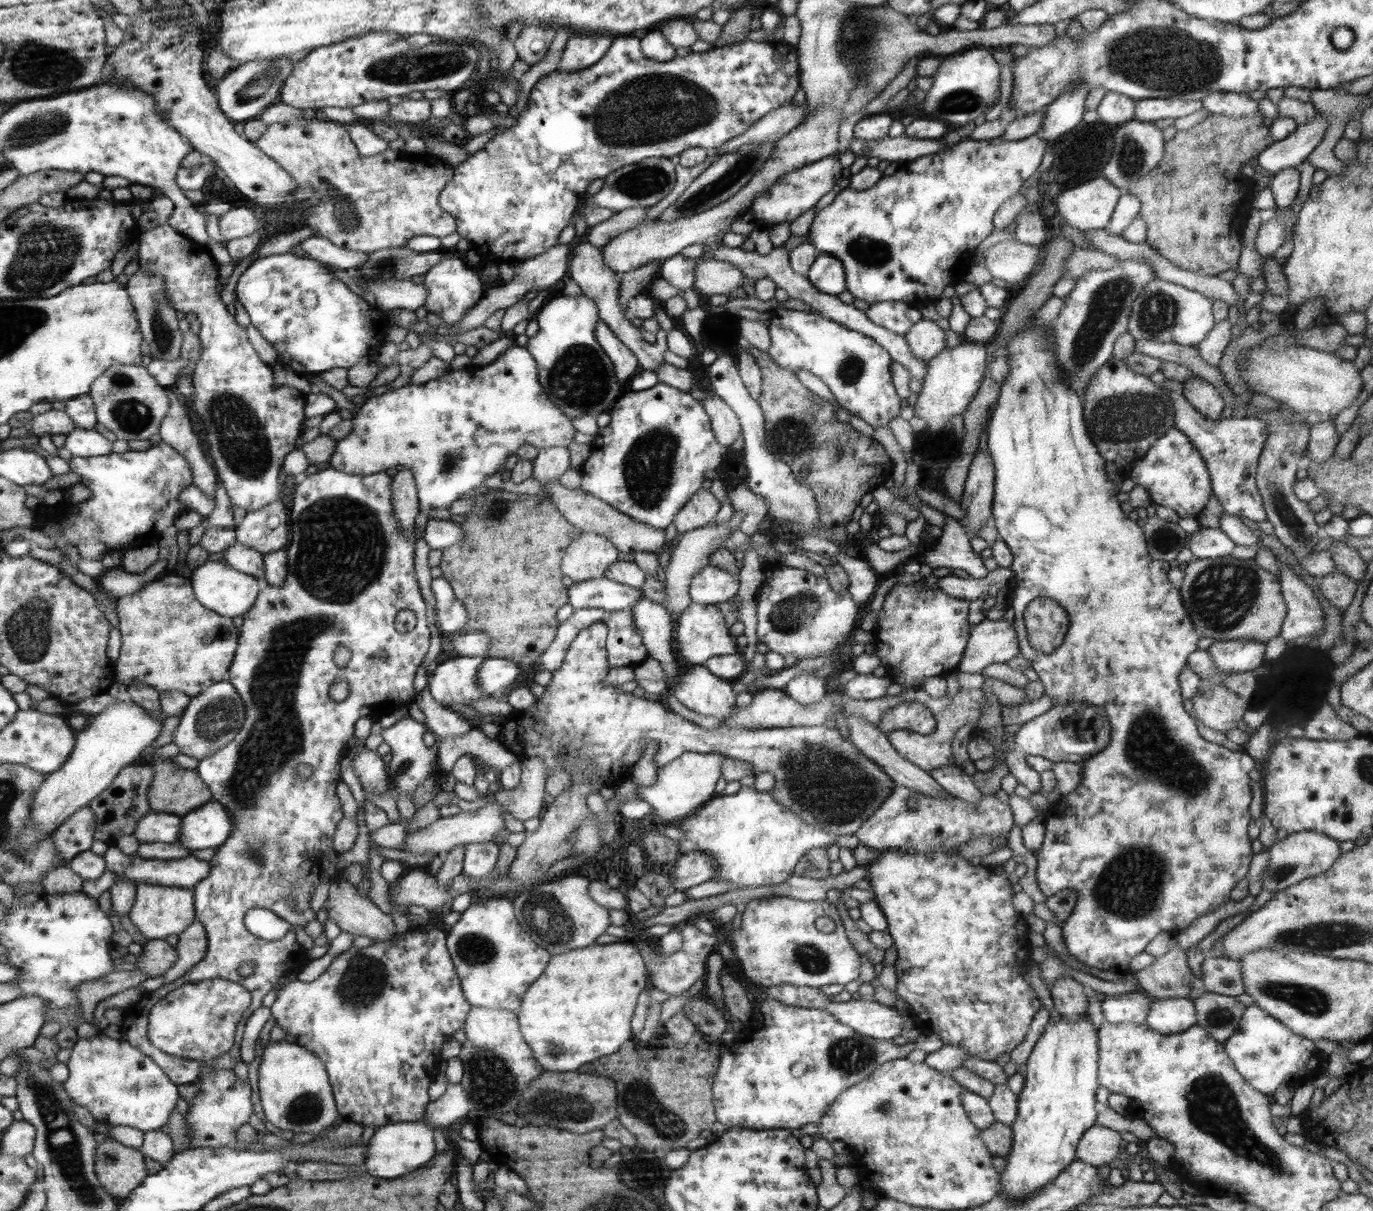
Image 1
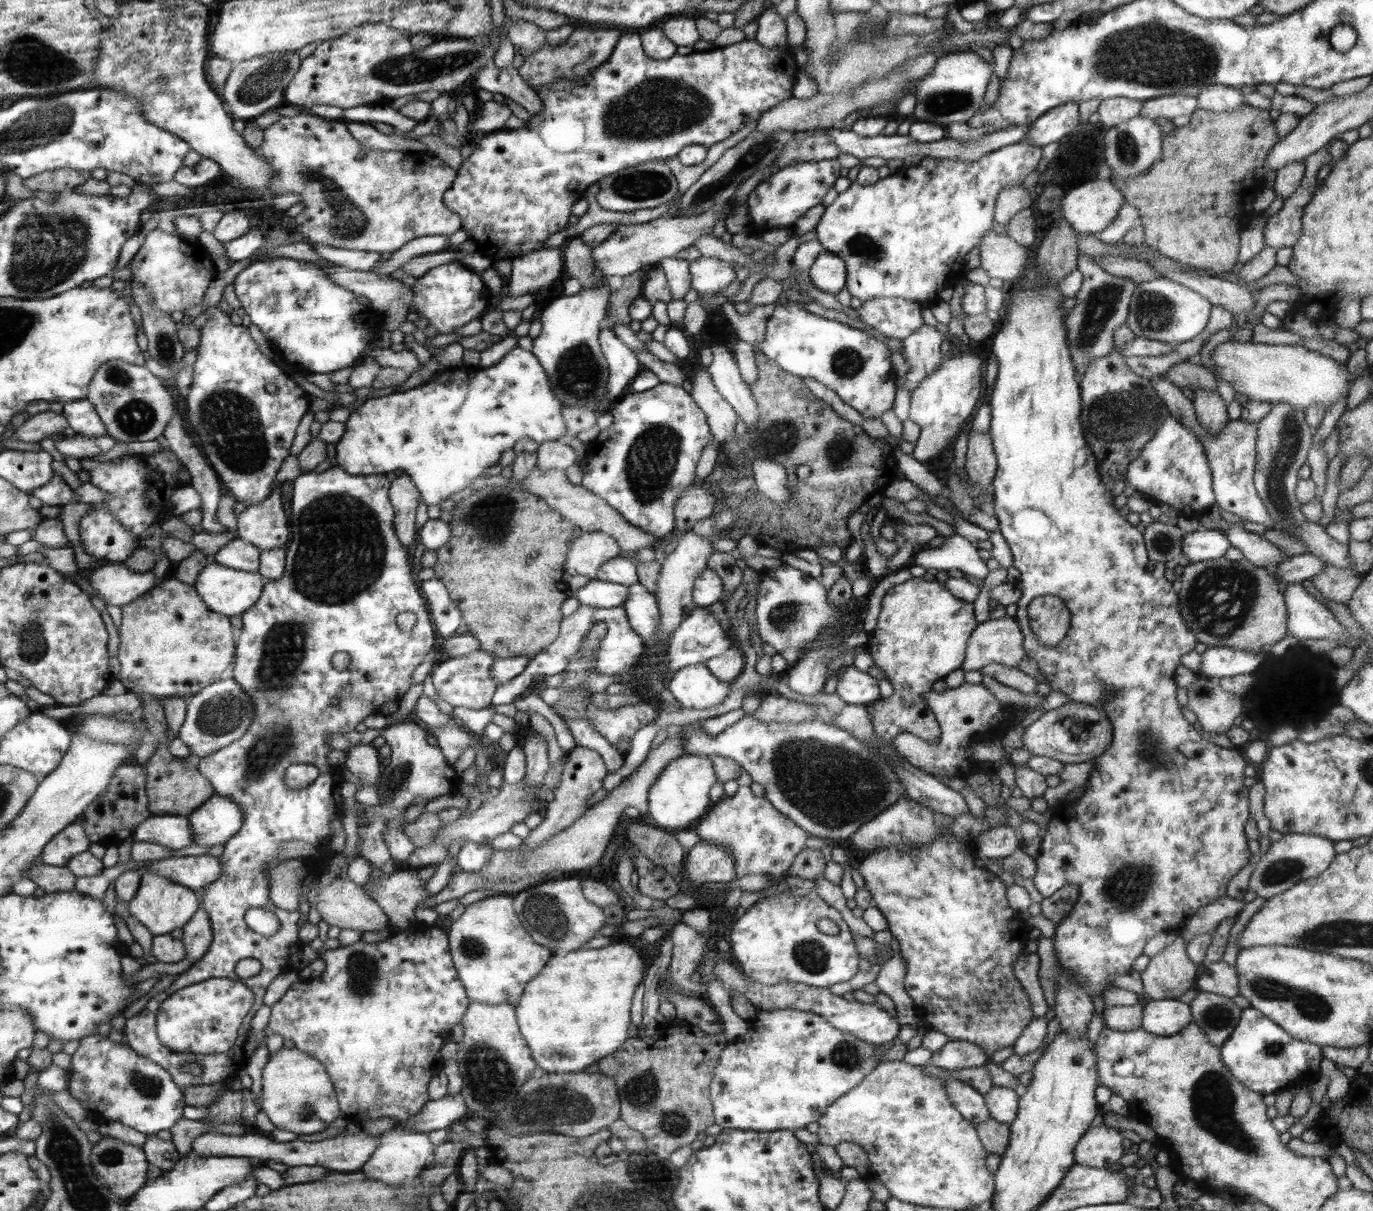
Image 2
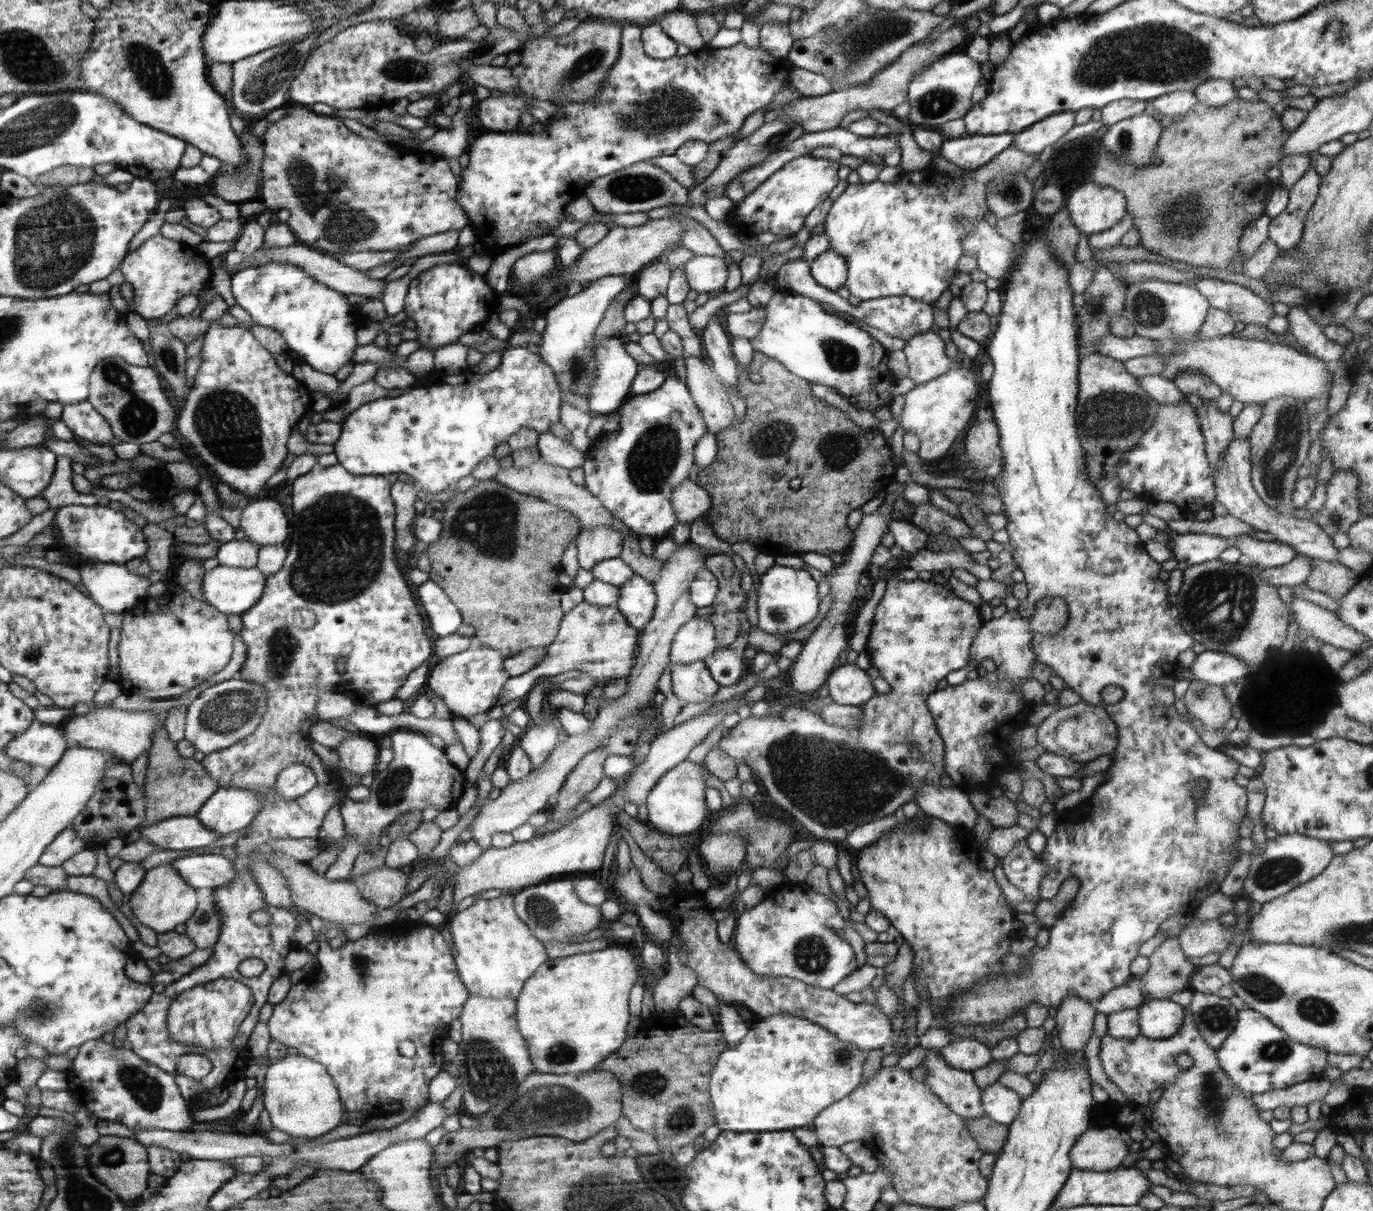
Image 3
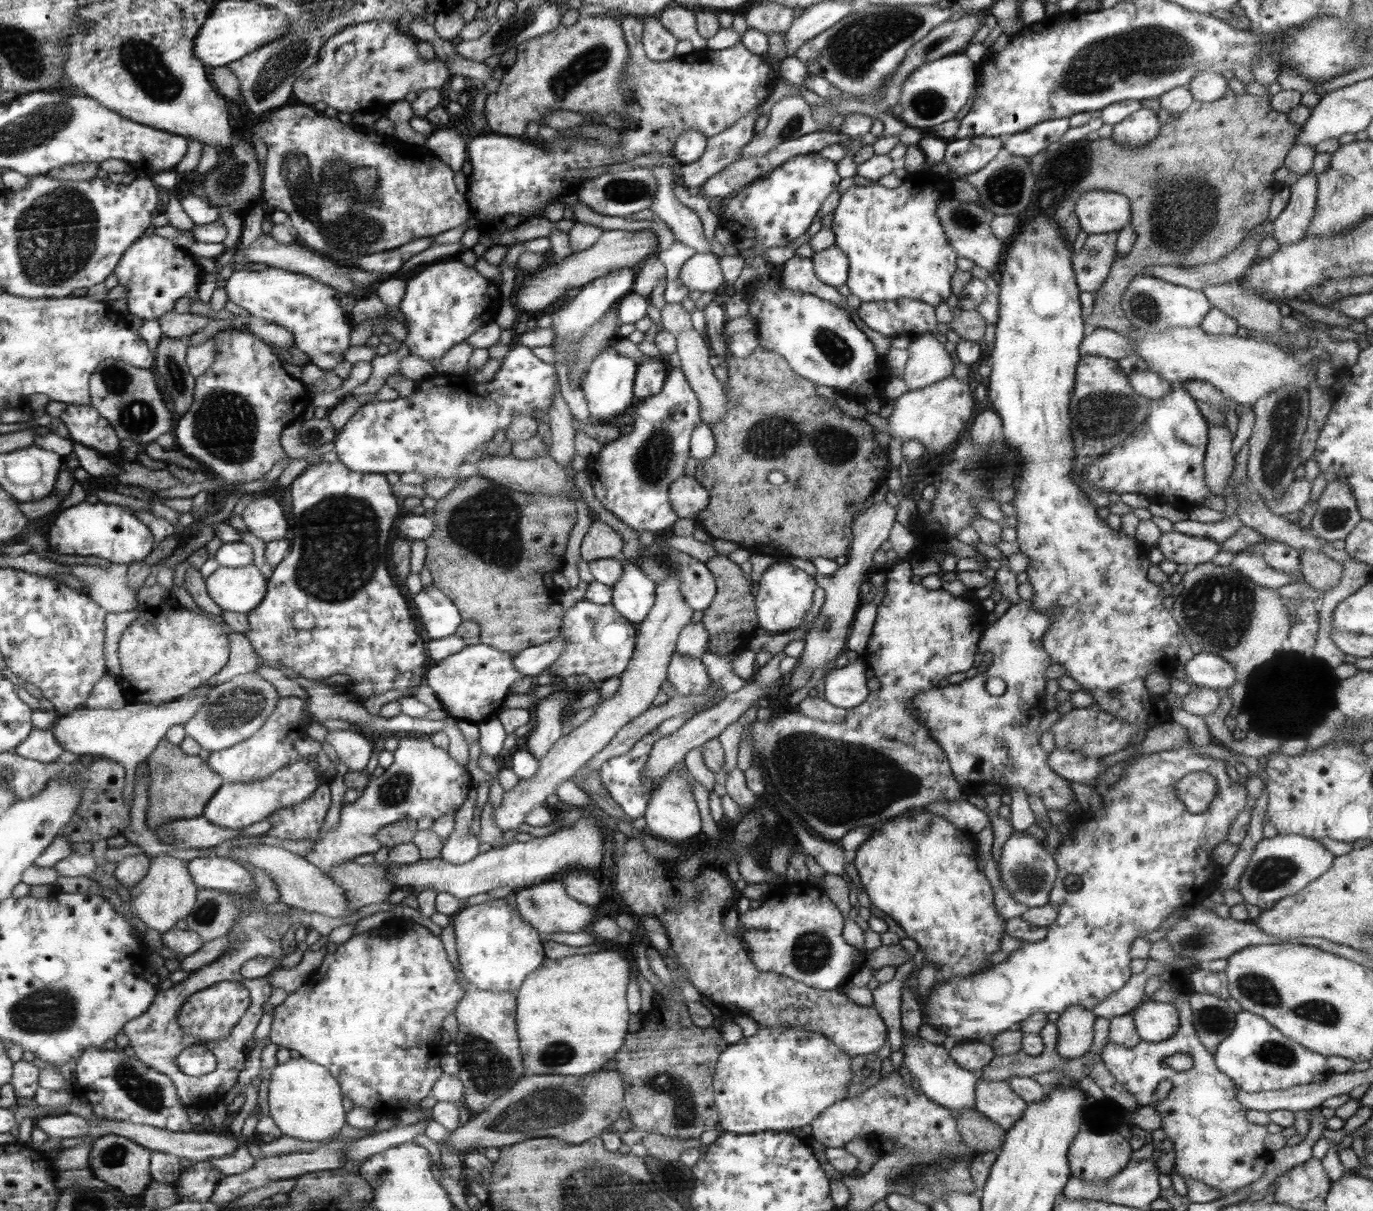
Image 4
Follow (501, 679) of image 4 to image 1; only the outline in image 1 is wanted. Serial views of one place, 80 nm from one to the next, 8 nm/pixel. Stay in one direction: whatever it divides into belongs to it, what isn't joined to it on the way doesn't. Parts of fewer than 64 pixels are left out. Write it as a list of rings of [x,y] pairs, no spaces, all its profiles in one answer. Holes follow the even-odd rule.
[[[452,655],[429,676],[427,683],[430,695],[444,706],[450,706],[452,702],[469,706],[472,702],[488,698],[480,689],[477,677],[484,659]]]

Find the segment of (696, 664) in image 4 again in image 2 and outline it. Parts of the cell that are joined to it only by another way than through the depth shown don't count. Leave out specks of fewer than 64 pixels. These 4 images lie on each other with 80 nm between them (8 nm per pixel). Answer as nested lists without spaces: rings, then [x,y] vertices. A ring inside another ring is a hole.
[[[704,663],[682,668],[667,686],[681,708],[706,710],[724,703],[728,683],[718,680]]]

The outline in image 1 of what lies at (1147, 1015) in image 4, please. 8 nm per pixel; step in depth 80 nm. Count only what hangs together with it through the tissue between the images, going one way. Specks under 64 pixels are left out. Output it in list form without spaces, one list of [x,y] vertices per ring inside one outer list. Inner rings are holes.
[[[1188,998],[1154,999],[1145,1023],[1163,1035],[1184,1032],[1197,1024],[1195,1004]]]

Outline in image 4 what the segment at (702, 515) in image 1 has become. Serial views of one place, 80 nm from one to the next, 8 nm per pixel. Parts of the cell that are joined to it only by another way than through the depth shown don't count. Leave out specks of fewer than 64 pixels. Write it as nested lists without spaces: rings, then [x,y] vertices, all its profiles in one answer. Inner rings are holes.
[[[689,475],[677,478],[669,488],[669,500],[682,518],[695,518],[709,506],[709,499],[709,491]]]

